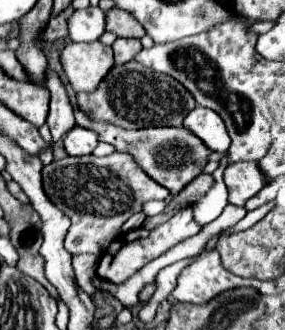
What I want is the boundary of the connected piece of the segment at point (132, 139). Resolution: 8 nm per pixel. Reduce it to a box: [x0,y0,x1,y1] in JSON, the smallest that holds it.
[76,110,212,194]

